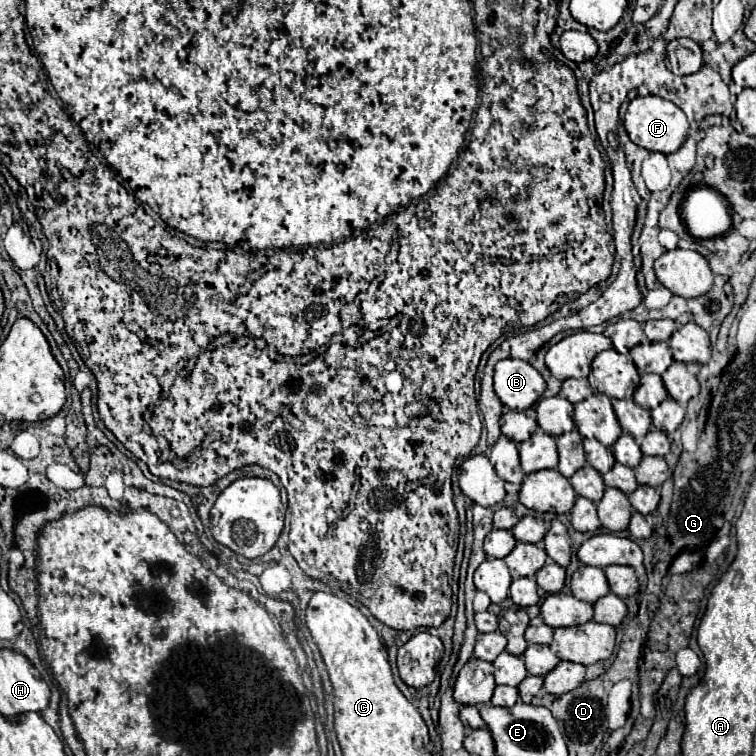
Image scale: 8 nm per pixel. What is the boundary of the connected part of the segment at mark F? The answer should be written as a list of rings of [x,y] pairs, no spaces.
[[[655,95],[635,97],[627,107],[623,125],[633,143],[637,143],[639,147],[645,147],[647,151],[659,151],[665,155],[675,153],[687,139],[687,131],[689,131],[689,121],[685,113],[675,103],[663,97],[655,97]]]

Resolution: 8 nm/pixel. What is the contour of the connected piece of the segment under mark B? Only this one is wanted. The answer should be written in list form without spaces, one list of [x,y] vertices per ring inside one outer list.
[[[503,359],[495,365],[495,393],[509,409],[529,409],[541,399],[543,391],[543,377],[527,361]]]

